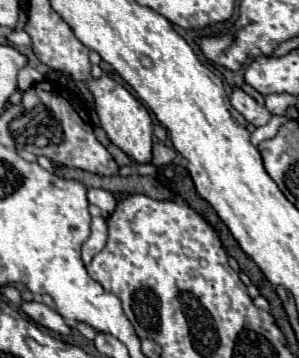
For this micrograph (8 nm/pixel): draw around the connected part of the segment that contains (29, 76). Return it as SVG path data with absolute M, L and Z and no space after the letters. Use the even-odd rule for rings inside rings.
M26 65L20 73L18 73L18 89L20 91L26 91L28 87L32 87L34 83L38 83L38 81L42 81L44 77L34 69L34 67L30 67L30 65Z

